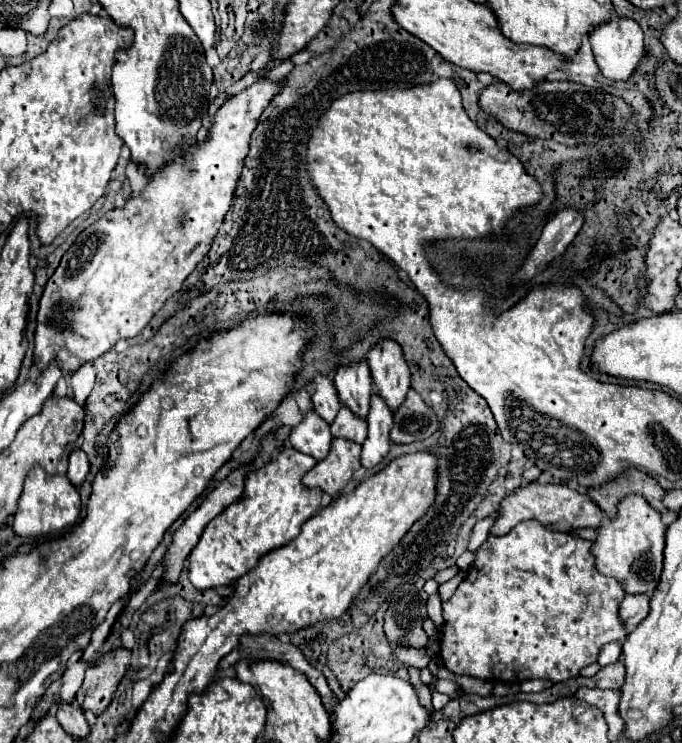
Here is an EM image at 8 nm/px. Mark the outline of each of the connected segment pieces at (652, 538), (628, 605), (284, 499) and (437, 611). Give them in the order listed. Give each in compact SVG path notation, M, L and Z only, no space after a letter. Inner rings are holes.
M628 495L618 505L618 517L598 527L592 553L596 555L596 569L602 575L620 581L626 593L648 593L656 589L662 573L662 551L664 551L666 525L662 515L652 509L640 495Z
M626 595L620 603L620 617L624 619L626 627L632 631L636 629L650 611L650 597L648 595Z
M284 447L276 459L246 475L242 495L206 525L198 545L188 557L188 575L196 589L232 585L236 577L256 567L258 557L296 539L302 523L318 513L322 501L322 491L318 487L310 489L302 483L302 477L314 465L316 459L310 455L294 447ZM286 451L290 451L290 455Z
M432 595L432 597L428 599L428 617L434 621L438 633L442 633L444 617L442 617L442 603L440 603L440 597L438 597L438 595Z

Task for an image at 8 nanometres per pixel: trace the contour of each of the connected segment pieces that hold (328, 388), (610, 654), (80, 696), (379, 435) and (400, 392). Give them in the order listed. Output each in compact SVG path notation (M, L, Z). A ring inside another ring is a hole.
M316 373L314 377L314 395L312 395L312 403L314 403L314 411L328 423L332 423L332 419L336 417L338 409L340 409L340 399L336 395L336 385L330 377Z
M610 643L610 645L604 645L602 651L600 651L600 657L598 657L598 663L604 667L604 665L612 665L620 659L620 645L618 643Z
M118 647L116 651L102 655L100 661L86 669L86 681L76 693L76 703L82 709L90 709L100 715L110 705L118 683L130 667L130 659L132 651L126 647Z
M372 393L370 411L366 417L368 423L368 437L362 445L362 465L374 467L378 465L388 453L388 433L392 429L392 411L384 407L384 399Z
M390 337L384 339L382 343L372 345L372 349L368 351L368 365L370 365L370 373L372 373L378 393L386 399L388 407L396 411L410 389L410 371L408 371L408 365L404 363L404 353L400 351L400 345Z

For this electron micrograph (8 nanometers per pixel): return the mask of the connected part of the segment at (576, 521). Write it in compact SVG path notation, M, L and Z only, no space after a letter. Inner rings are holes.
M530 483L526 487L516 489L512 495L508 495L500 509L498 509L498 521L490 529L492 535L504 535L508 533L516 523L536 519L544 527L552 531L570 531L570 529L582 529L582 527L598 527L602 521L602 511L596 507L596 503L586 495L578 493L576 489L570 489L568 485L562 483L550 483L550 485L540 485L540 483Z

